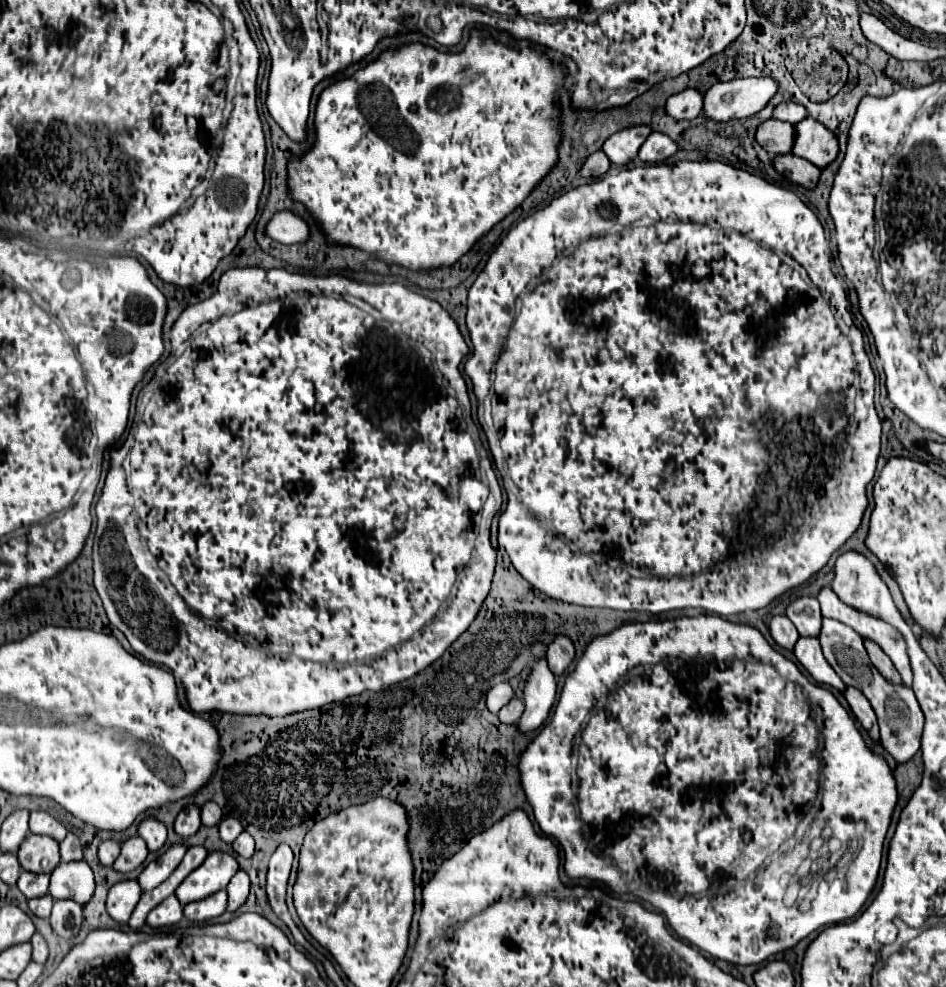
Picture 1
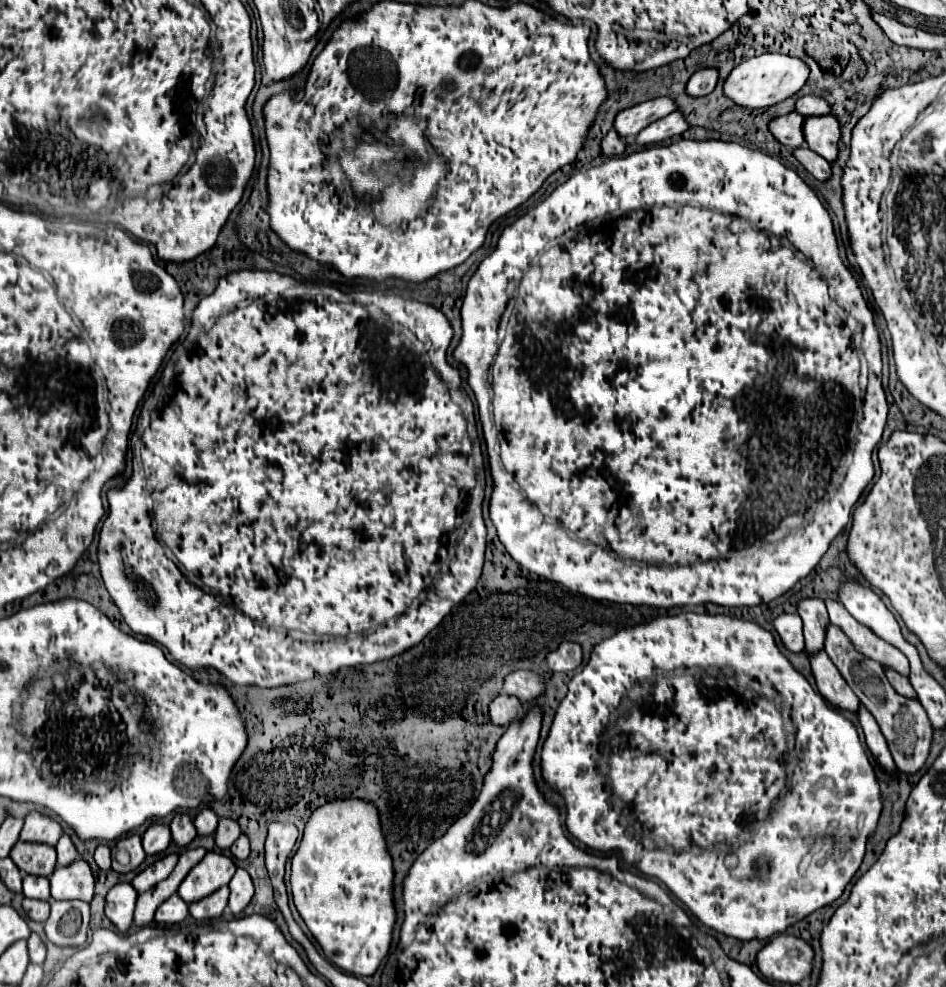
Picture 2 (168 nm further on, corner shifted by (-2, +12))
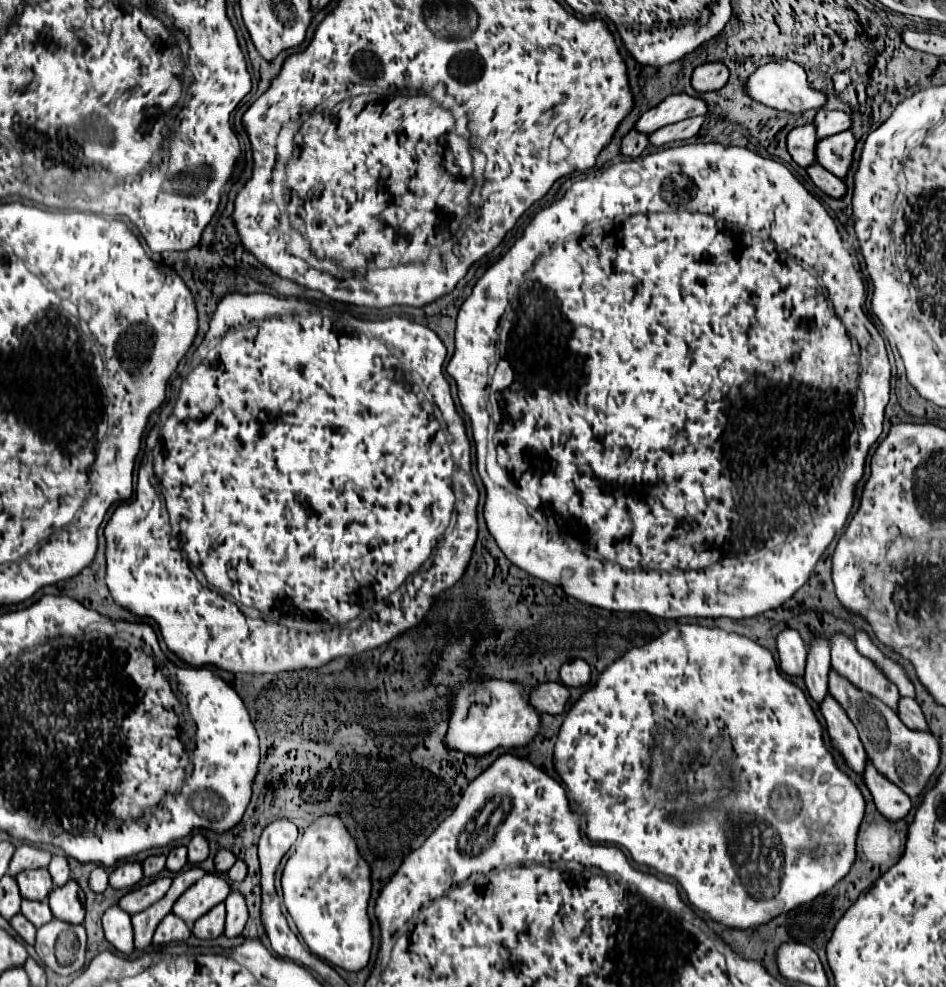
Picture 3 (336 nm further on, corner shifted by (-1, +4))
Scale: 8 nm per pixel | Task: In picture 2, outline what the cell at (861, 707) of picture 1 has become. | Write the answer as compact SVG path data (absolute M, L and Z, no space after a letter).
M859 704L859 722L861 722L861 728L865 732L865 740L867 740L869 752L875 756L875 760L881 766L885 766L887 770L895 772L895 762L893 762L891 752L887 748L885 736L881 734L881 728L879 728L877 720L871 716L871 712L865 708L865 704Z

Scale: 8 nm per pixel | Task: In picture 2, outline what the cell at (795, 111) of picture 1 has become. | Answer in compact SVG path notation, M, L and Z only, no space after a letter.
M805 94L805 96L797 98L795 112L803 114L803 116L823 116L823 114L831 112L831 108L823 98L819 98L815 94Z

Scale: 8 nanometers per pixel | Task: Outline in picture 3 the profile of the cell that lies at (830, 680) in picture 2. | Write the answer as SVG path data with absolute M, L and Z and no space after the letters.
M830 694L822 702L820 712L826 720L826 730L828 730L828 738L830 738L832 748L844 758L848 768L852 768L856 774L864 776L866 754L862 750L862 742L858 738L854 724L850 722L850 718L846 718L842 714L842 708L838 706L838 702L834 702L830 698Z

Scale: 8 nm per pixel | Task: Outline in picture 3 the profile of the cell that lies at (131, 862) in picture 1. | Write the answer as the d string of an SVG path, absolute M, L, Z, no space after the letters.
M124 862L124 864L116 866L114 872L110 874L110 886L114 890L130 890L136 884L140 884L142 878L144 878L144 874L142 874L142 866L138 862Z

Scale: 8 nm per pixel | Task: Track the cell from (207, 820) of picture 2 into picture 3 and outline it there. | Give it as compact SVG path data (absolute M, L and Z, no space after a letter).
M194 836L192 842L188 844L188 862L192 866L204 862L208 858L208 842L204 836Z

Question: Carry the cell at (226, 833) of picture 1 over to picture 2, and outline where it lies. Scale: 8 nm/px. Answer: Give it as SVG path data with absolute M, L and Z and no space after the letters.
M221 818L215 830L215 842L219 848L229 848L235 842L235 838L239 838L239 834L241 828L233 818Z

